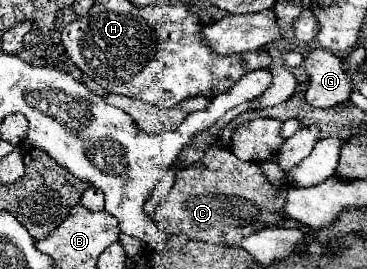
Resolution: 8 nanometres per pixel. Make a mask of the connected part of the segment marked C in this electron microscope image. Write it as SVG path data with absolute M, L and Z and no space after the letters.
M211 145L199 163L193 163L177 173L175 185L171 193L157 207L153 221L169 235L185 235L187 239L193 241L207 241L207 243L231 247L231 245L239 245L245 237L261 231L263 227L279 227L279 221L287 219L281 213L287 203L287 193L289 193L289 185L273 187L273 183L265 177L259 163L239 161L237 157L233 157L229 149L221 145Z

